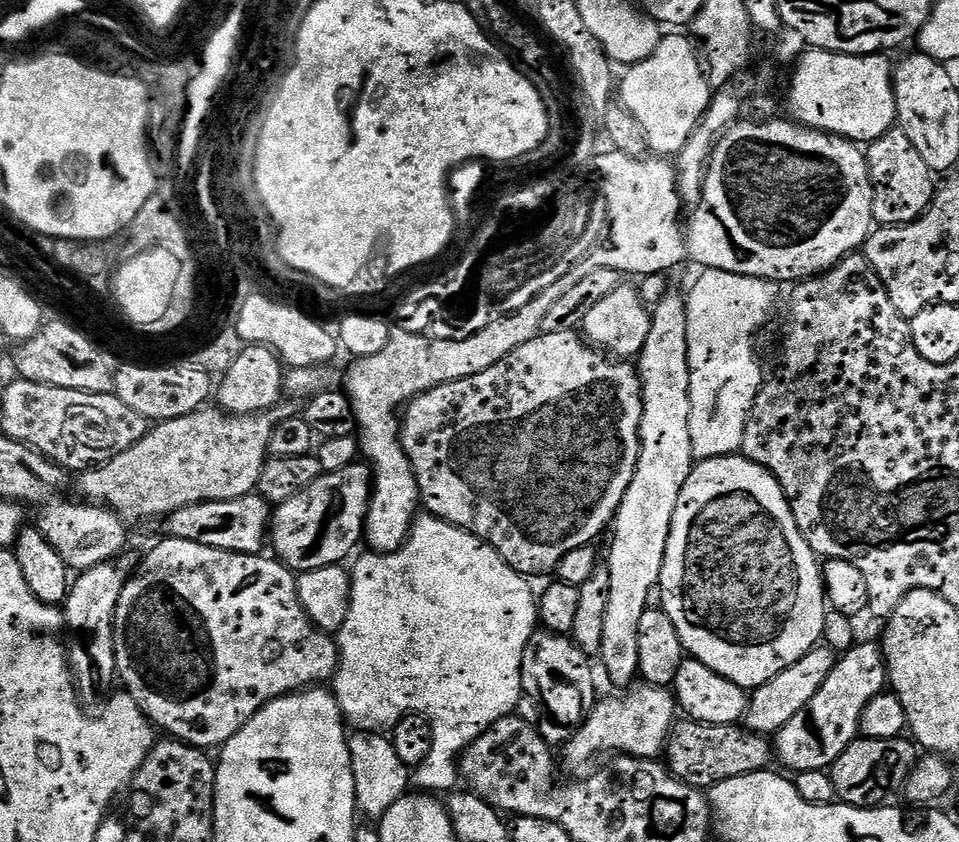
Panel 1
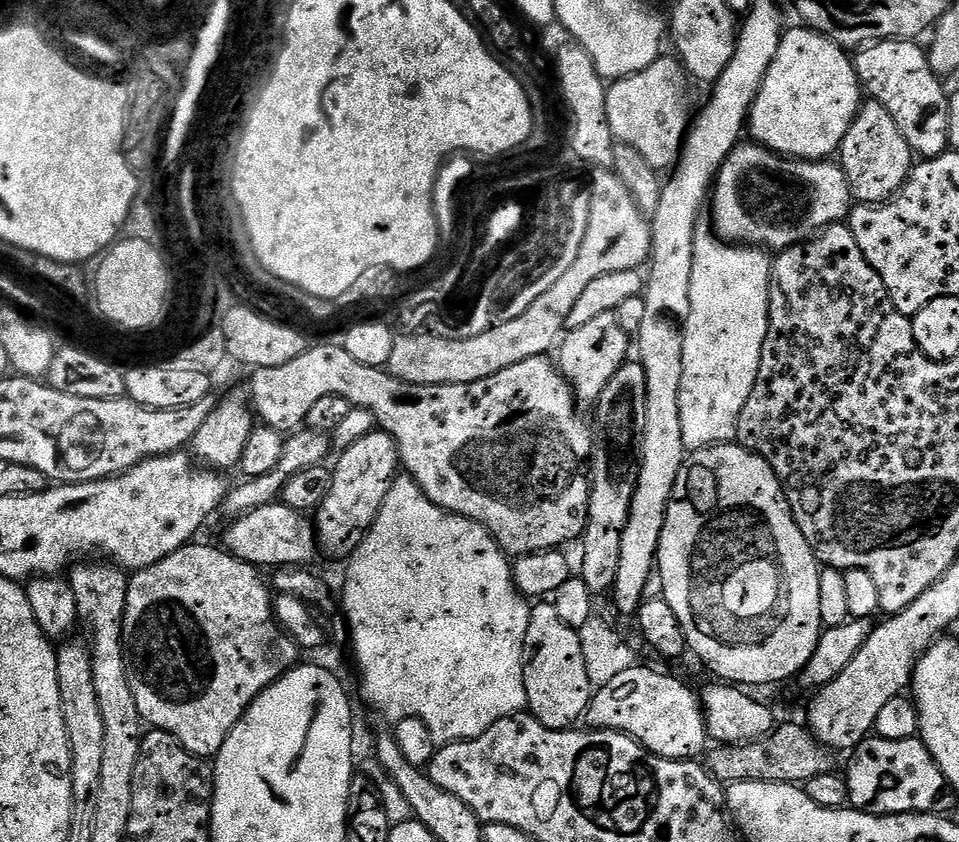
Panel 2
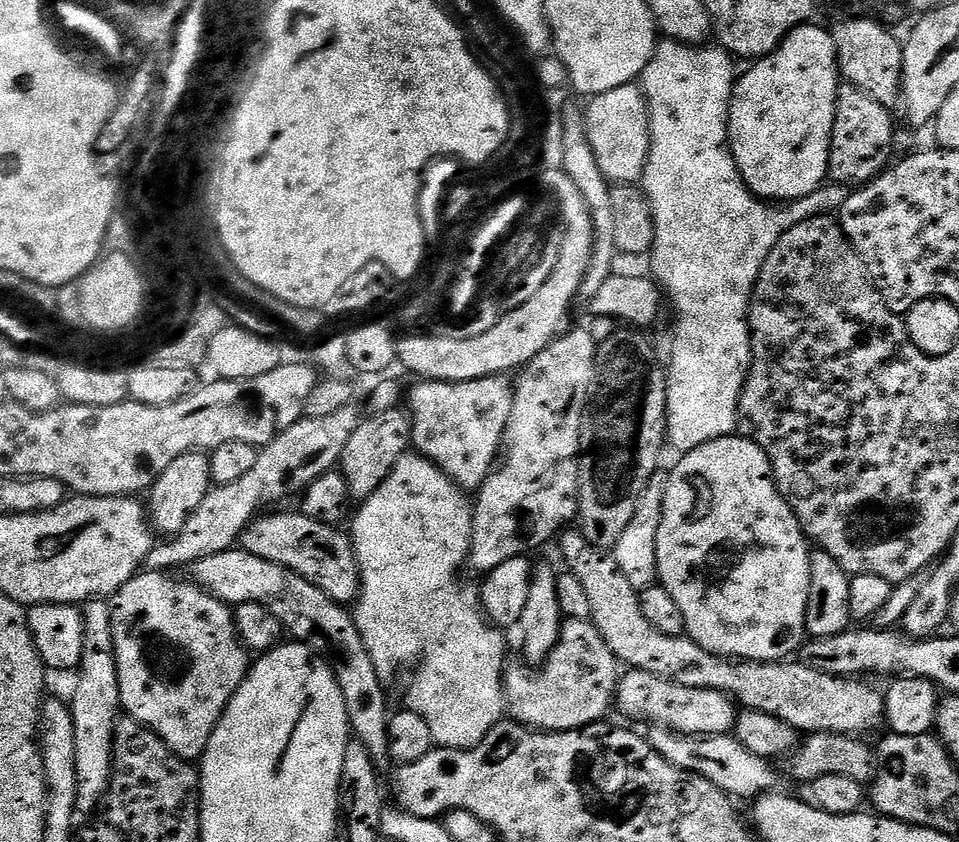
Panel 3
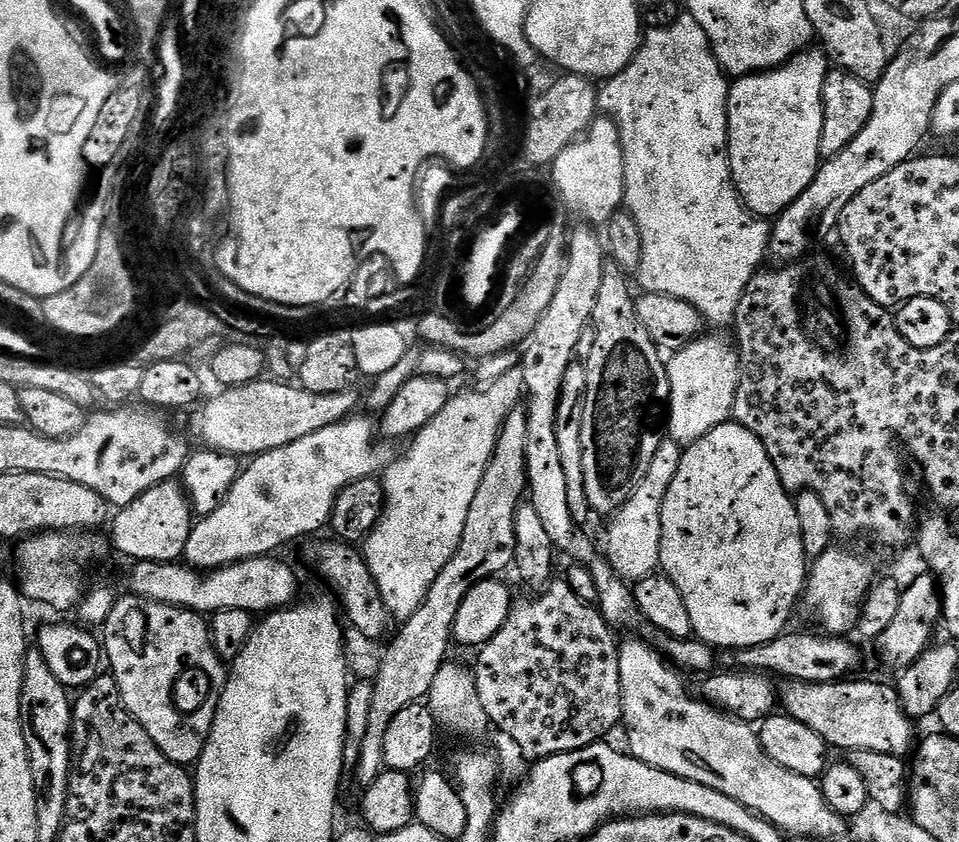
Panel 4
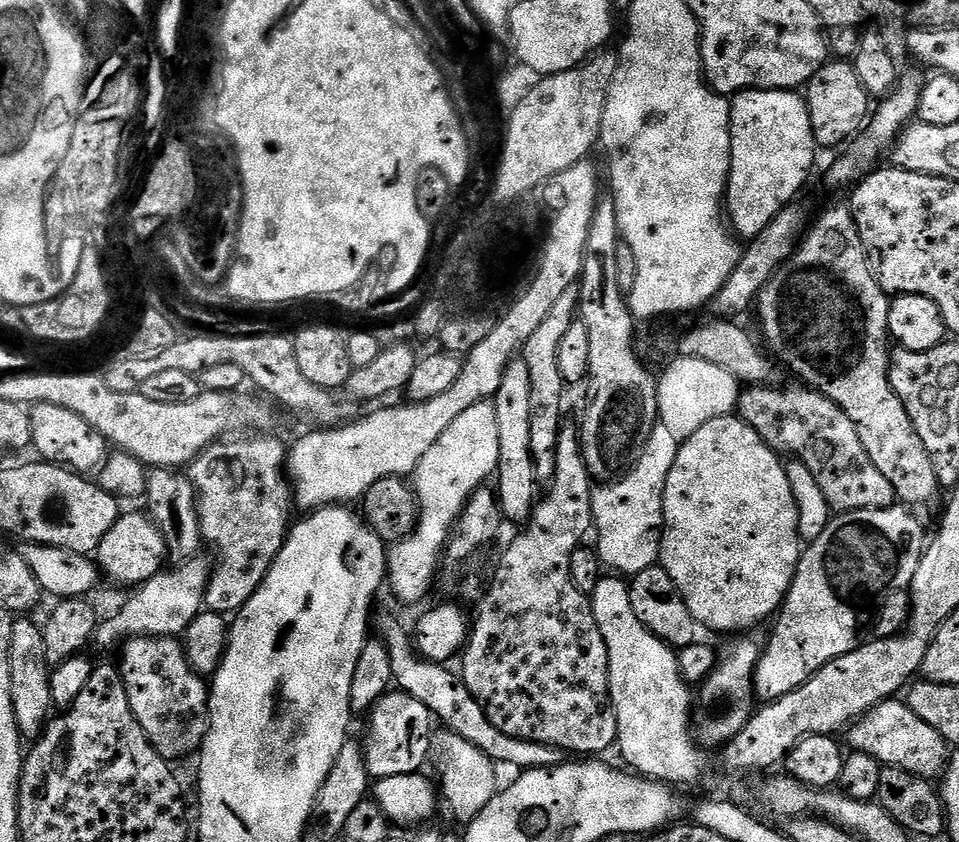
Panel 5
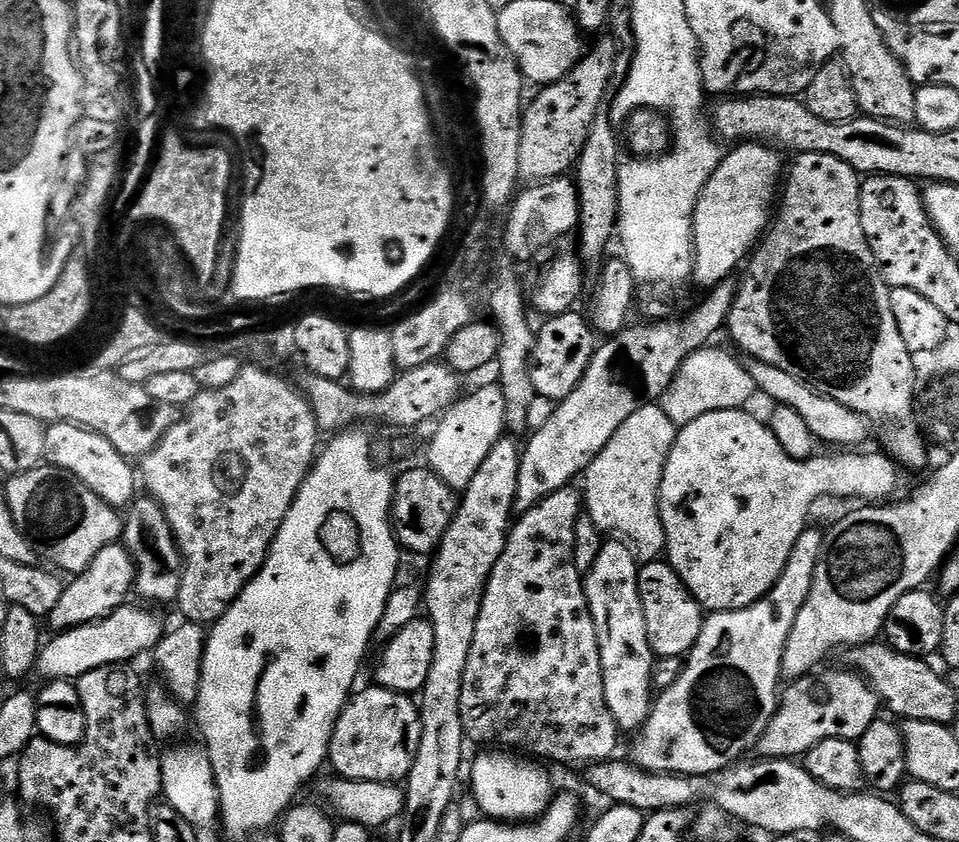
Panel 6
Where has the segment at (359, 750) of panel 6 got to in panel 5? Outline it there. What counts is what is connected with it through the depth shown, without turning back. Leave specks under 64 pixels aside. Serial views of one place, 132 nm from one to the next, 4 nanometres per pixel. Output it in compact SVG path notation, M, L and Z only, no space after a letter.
M399 690L377 700L370 709L372 721L368 724L368 748L363 749L368 764L369 777L381 780L394 778L394 774L416 774L428 760L434 748L434 717L432 712L418 698L410 698Z

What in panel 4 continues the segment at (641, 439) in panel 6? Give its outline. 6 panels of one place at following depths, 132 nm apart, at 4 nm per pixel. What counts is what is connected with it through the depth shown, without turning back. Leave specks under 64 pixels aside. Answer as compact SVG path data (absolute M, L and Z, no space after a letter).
M671 438L661 439L658 453L654 456L654 461L646 472L646 477L636 488L634 494L627 503L620 508L619 512L611 519L612 526L608 532L608 548L606 555L608 563L615 570L617 576L629 582L641 580L646 576L653 575L660 565L661 554L661 503L667 500L671 482L677 476L678 466L683 460L683 449L676 440Z

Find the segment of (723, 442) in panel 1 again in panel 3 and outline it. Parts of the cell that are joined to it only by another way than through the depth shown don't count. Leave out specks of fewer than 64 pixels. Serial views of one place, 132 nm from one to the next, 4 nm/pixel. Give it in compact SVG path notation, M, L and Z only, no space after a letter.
M661 39L642 77L650 130L650 150L644 167L642 191L652 207L656 227L656 241L650 253L651 275L661 289L666 290L667 299L668 296L672 299L680 315L676 320L676 337L672 340L672 357L666 360L666 440L676 454L692 452L698 446L737 431L736 407L744 389L744 380L748 377L748 367L752 365L748 303L752 301L752 288L756 285L758 274L780 235L803 220L839 213L850 191L847 184L825 182L810 195L783 206L773 206L753 196L744 185L742 174L732 157L732 145L728 142L728 111L732 105L732 88L738 79L737 61L724 48L708 47Z

